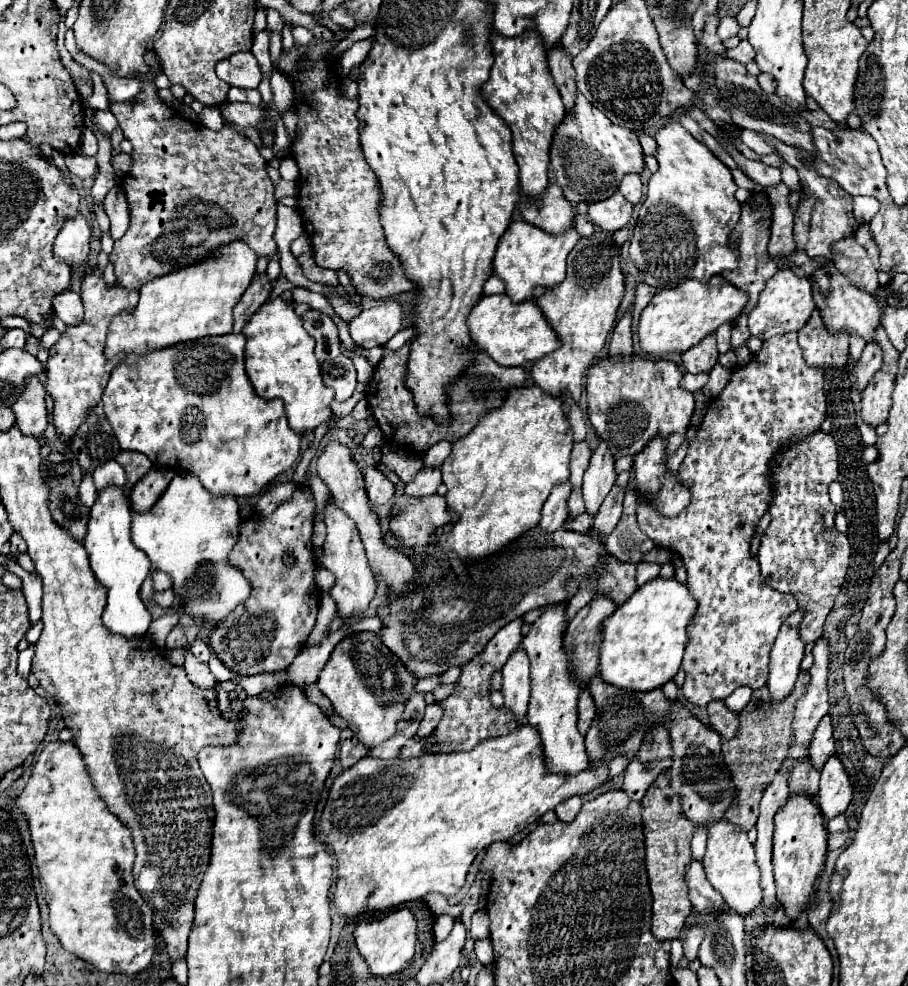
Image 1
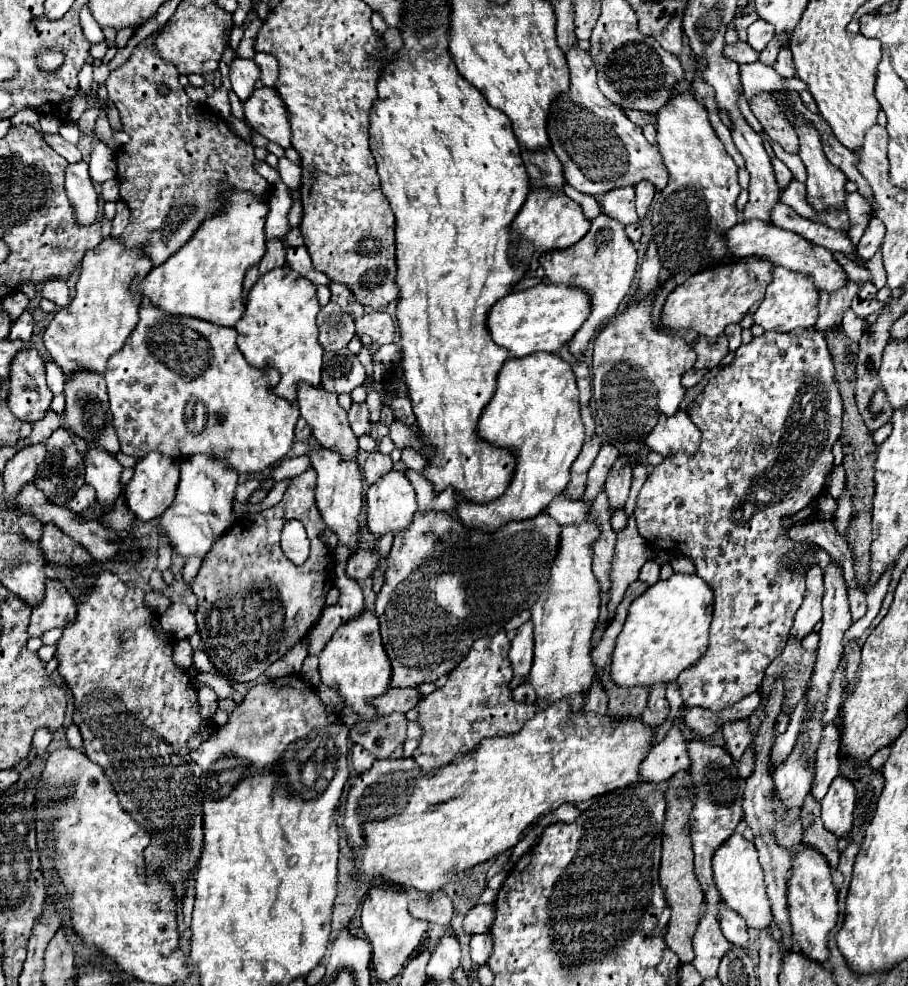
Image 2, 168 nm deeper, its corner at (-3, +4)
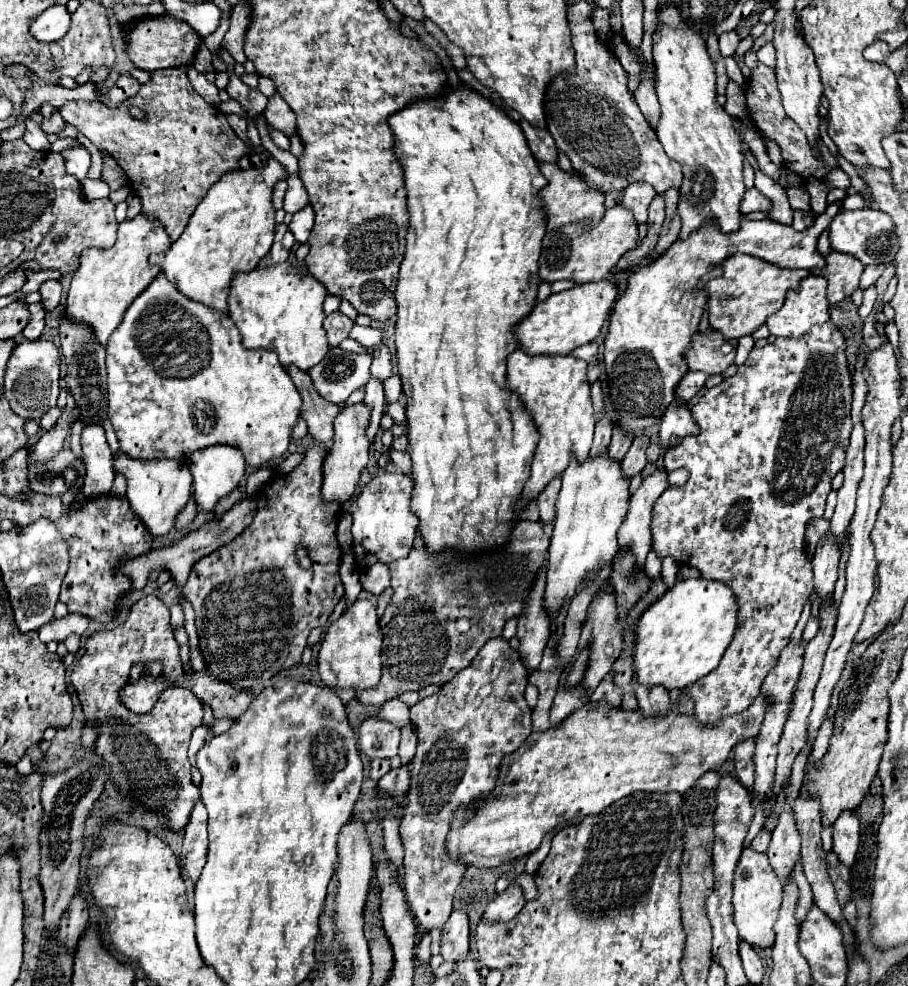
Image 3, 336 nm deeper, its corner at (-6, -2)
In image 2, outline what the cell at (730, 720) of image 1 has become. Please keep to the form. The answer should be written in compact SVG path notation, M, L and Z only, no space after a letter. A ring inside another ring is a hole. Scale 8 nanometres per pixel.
M737 720L737 722L725 724L723 726L723 736L725 736L727 752L731 754L733 760L739 760L743 756L743 752L747 750L747 746L751 744L751 740L753 740L747 720Z

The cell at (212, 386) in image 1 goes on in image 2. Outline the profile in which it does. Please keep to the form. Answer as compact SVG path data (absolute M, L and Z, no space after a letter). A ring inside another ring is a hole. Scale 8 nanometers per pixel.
M147 298L141 300L139 306L139 322L135 326L135 330L131 332L131 336L127 338L127 342L123 344L123 348L119 352L115 352L115 356L109 358L107 362L107 370L105 370L105 380L107 380L107 392L109 392L109 402L111 402L111 414L113 414L113 426L121 444L121 452L129 454L133 458L143 458L153 450L163 452L165 456L171 458L185 458L189 454L201 454L201 452L209 452L215 456L221 456L229 462L231 468L235 468L241 474L251 474L251 472L259 472L267 466L271 466L273 462L277 462L279 458L283 458L291 446L293 446L293 430L295 424L299 420L299 406L295 402L287 402L285 398L279 398L271 392L275 378L273 374L279 374L275 368L253 368L245 356L239 352L237 344L237 332L233 328L225 328L225 326L217 326L217 324L209 324L207 320L201 318L191 318L191 316L177 316L177 314L169 314L159 310L157 306L153 306Z

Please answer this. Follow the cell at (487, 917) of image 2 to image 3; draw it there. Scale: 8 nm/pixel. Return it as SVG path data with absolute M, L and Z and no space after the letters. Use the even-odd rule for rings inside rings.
M510 882L510 886L506 888L506 892L498 894L486 908L482 922L510 922L524 906L524 896L522 896L522 888L516 882Z

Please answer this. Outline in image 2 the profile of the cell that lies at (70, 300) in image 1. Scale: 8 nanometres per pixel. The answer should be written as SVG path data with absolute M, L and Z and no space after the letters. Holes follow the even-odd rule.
M47 280L41 284L41 296L51 300L57 308L63 308L71 302L71 296L69 296L69 288L63 280Z

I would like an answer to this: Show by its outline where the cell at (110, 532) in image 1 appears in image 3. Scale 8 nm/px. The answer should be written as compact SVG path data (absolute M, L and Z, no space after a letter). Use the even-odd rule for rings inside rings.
M86 426L82 432L82 454L86 466L83 493L87 498L106 494L112 488L116 470L114 454L106 442L102 426Z

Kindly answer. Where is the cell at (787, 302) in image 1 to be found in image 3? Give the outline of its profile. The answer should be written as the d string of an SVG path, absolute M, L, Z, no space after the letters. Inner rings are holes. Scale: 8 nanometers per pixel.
M808 274L798 290L788 290L784 306L768 316L766 326L776 338L800 338L812 326L828 322L826 280Z

